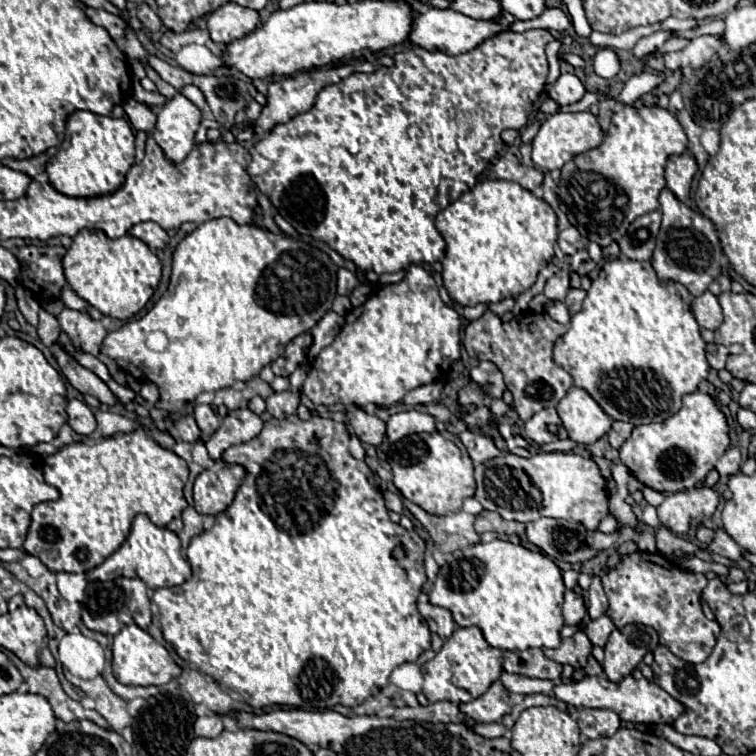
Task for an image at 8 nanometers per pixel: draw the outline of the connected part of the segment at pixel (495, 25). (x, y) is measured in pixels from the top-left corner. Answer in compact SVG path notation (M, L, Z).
M428 9L420 15L414 17L414 23L412 23L412 33L410 33L410 41L414 45L420 45L428 51L442 51L442 53L448 53L448 55L460 55L460 53L466 53L466 51L472 51L476 45L484 43L486 39L492 39L496 37L498 33L504 33L508 31L510 27L504 25L500 19L496 21L476 21L472 17L466 17L462 13L456 13L452 9Z

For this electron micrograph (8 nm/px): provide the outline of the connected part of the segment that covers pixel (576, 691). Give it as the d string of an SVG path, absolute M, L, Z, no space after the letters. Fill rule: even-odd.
M632 675L624 677L624 681L620 683L612 683L606 677L584 677L582 681L576 681L572 685L556 685L554 687L554 695L574 707L596 707L596 709L612 709L618 713L618 717L622 721L630 721L630 723L668 723L672 725L684 711L686 707L676 701L674 697L670 697L662 687L658 687L656 683L648 681L648 679L634 679Z

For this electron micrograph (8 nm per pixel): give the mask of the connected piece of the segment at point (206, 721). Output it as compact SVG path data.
M208 715L208 717L198 717L194 723L194 733L198 737L216 737L224 731L222 719L218 715Z

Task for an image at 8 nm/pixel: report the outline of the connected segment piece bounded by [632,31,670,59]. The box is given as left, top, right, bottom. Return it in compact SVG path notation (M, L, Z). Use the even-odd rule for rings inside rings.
M656 31L656 33L648 35L648 37L642 37L642 39L636 43L636 47L632 49L632 55L634 55L636 59L642 59L644 55L648 55L648 53L652 53L656 47L660 47L666 39L670 39L670 31Z

